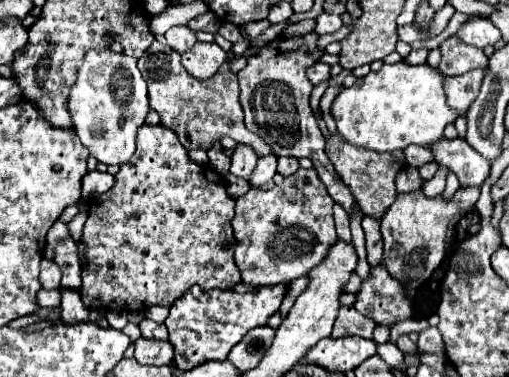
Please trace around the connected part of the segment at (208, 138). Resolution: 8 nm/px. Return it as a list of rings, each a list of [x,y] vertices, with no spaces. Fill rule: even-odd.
[[[156,39],[146,55],[138,61],[142,77],[148,83],[148,97],[150,97],[150,107],[158,111],[162,125],[172,129],[180,143],[186,149],[204,149],[208,151],[212,143],[220,141],[222,135],[234,137],[238,143],[246,143],[256,147],[259,157],[264,155],[274,155],[272,147],[255,133],[250,133],[244,127],[244,113],[238,103],[238,79],[236,73],[228,69],[228,63],[224,63],[214,77],[206,81],[194,79],[180,63],[180,53],[170,49],[164,39]]]

